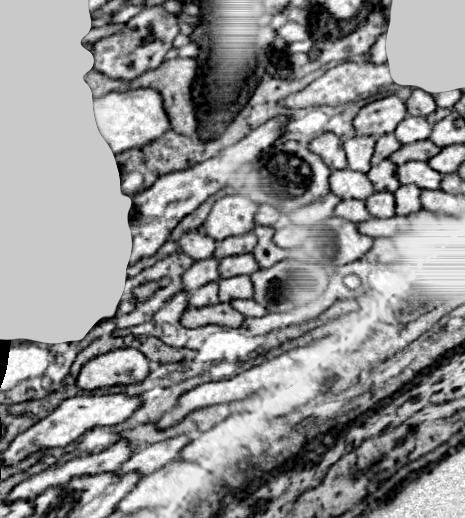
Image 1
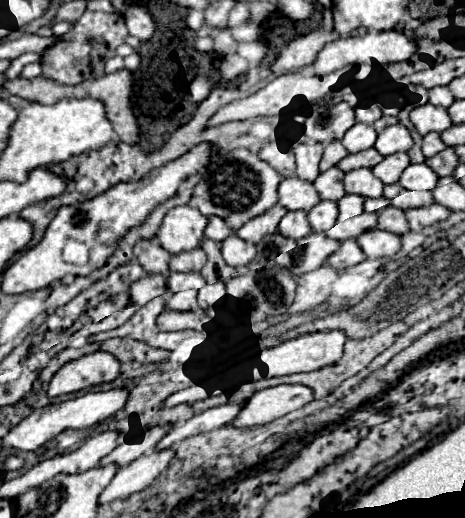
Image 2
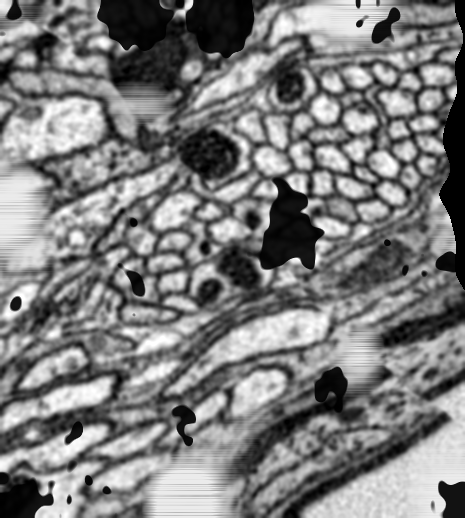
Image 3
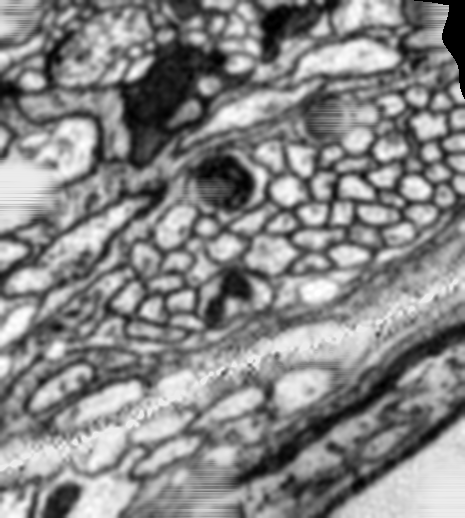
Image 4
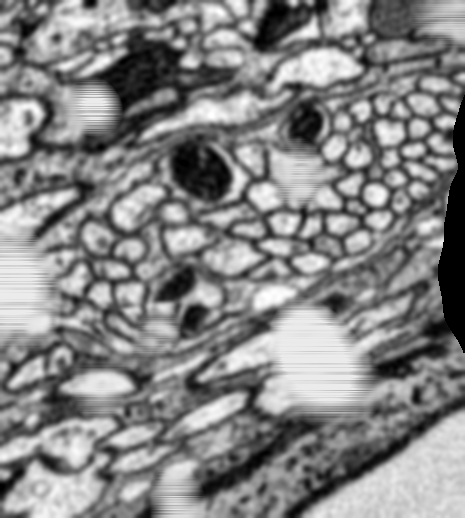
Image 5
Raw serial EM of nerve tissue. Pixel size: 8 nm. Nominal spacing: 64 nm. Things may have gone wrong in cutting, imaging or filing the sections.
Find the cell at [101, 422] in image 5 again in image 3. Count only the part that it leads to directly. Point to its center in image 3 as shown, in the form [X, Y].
[60, 450]

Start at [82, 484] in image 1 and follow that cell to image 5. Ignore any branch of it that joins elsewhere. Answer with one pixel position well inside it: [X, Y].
[44, 498]

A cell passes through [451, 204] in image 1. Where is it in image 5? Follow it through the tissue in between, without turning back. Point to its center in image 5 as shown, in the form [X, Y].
[340, 225]

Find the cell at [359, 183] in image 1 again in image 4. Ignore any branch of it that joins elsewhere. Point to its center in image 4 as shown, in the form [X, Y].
[288, 192]

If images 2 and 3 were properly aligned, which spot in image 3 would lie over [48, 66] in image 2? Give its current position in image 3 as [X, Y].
[45, 54]

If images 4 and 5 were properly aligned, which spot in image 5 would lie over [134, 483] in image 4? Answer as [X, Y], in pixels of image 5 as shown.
[87, 490]

